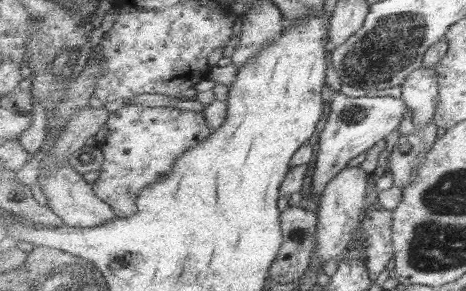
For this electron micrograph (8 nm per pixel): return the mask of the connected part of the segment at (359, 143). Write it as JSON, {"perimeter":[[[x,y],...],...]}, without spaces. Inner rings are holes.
{"perimeter":[[[327,85],[325,93],[331,111],[321,138],[317,141],[319,148],[312,177],[312,193],[318,197],[321,197],[328,182],[340,174],[342,169],[346,169],[354,157],[362,155],[368,149],[372,149],[376,143],[386,139],[390,133],[394,133],[400,127],[404,113],[409,108],[401,97],[352,97],[342,93],[341,89],[329,90]]]}

